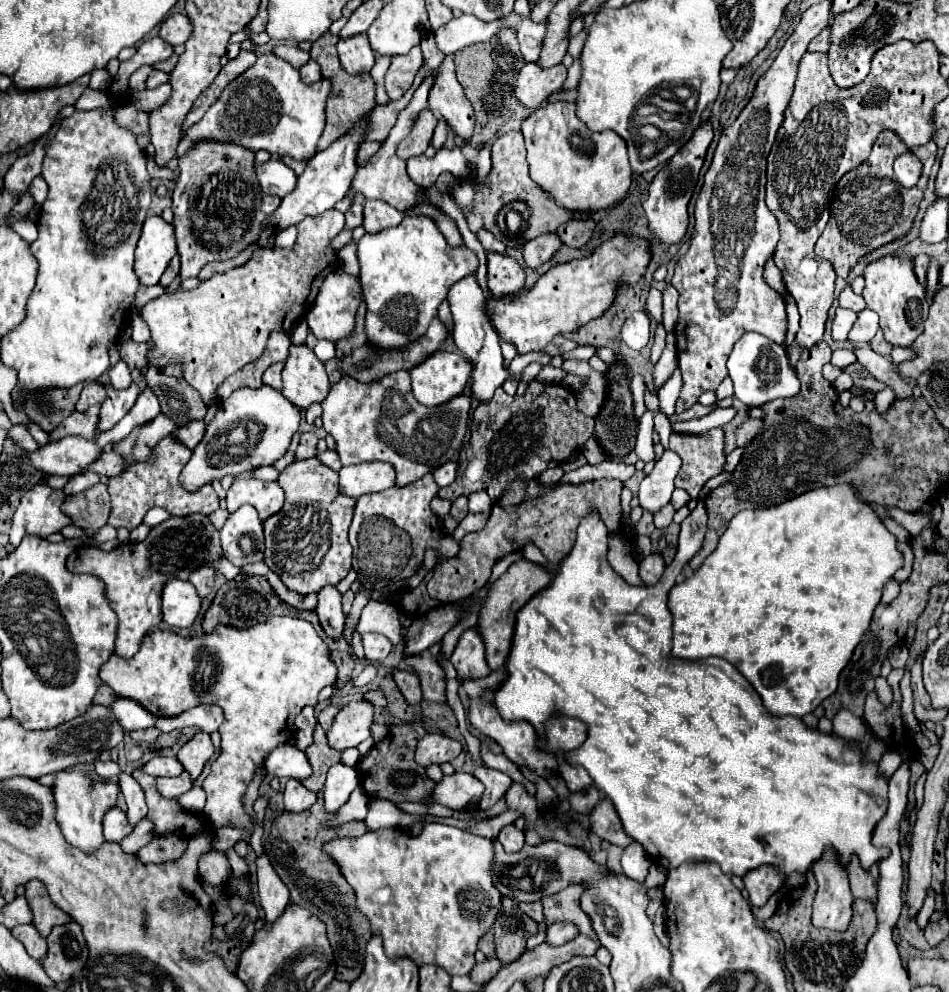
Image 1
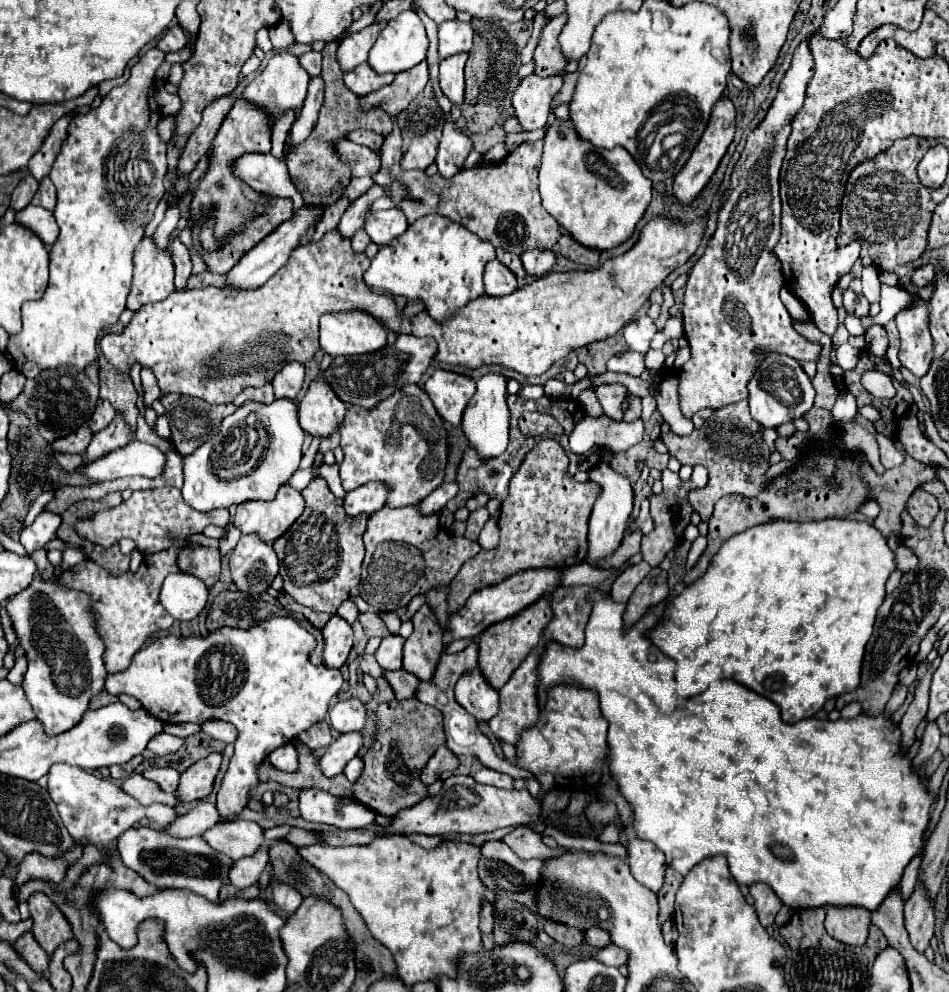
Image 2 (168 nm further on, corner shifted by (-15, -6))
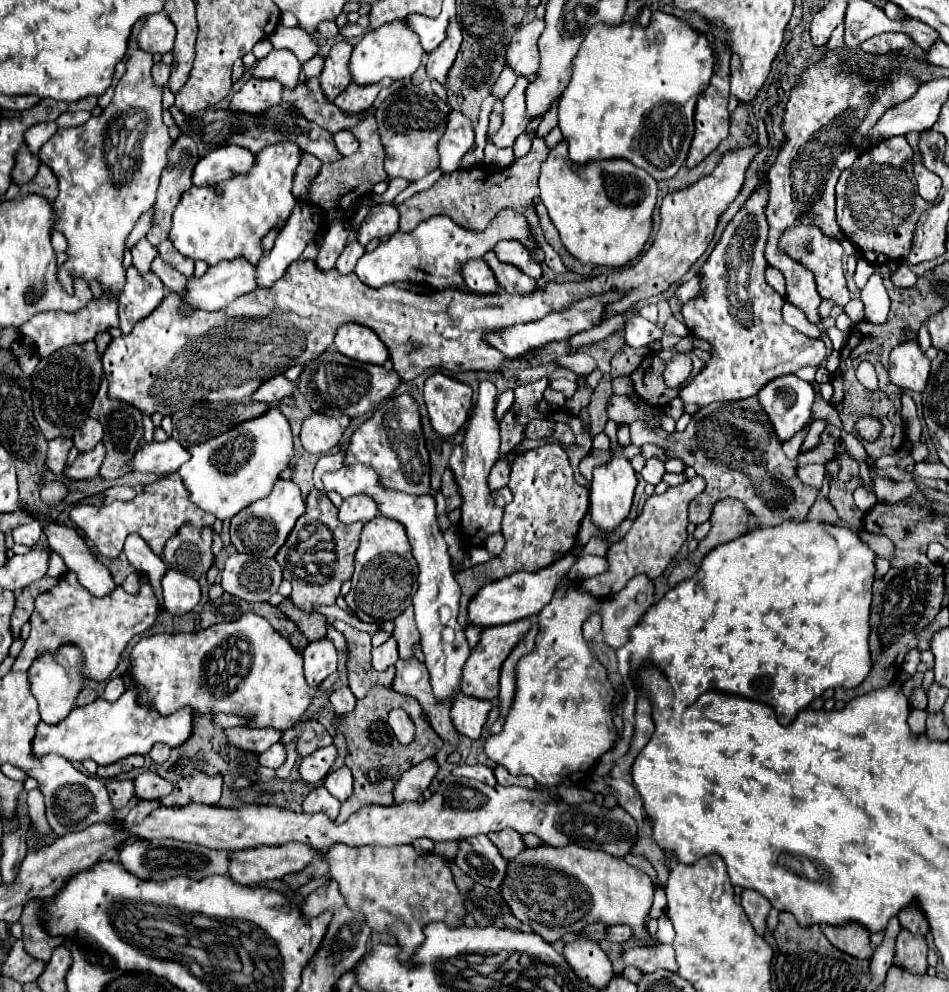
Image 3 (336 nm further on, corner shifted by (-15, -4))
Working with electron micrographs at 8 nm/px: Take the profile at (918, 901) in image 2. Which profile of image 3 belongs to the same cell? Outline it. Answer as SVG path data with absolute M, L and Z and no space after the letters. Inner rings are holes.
M901 931L897 937L897 949L893 965L899 969L907 969L915 975L925 975L927 971L927 943L921 935L913 935L909 931Z

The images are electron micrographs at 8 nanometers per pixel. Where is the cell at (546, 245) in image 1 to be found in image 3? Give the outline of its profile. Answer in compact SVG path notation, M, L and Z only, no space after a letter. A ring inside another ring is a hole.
M499 241L499 245L495 245L493 253L497 255L499 261L519 267L525 275L529 275L533 279L541 279L541 275L543 275L541 267L531 259L531 253L517 241Z

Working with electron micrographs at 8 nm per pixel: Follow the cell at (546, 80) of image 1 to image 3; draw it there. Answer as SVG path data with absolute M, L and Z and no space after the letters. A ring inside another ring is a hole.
M519 77L513 89L503 99L503 125L495 135L491 135L487 141L491 141L497 147L511 147L515 139L525 131L525 127L531 123L525 119L525 89L527 79Z

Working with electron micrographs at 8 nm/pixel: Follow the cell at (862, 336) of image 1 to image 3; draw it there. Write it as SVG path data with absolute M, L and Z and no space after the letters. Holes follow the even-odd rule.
M852 299L845 307L844 312L853 323L858 323L864 319L864 305L860 299Z

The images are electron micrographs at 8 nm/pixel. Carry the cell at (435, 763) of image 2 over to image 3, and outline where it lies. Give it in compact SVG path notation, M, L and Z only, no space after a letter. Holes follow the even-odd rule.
M427 759L419 765L411 767L407 773L403 773L403 777L399 777L399 781L395 783L395 789L393 789L395 805L403 803L403 801L417 801L421 797L421 793L429 787L437 769L439 769L437 761Z

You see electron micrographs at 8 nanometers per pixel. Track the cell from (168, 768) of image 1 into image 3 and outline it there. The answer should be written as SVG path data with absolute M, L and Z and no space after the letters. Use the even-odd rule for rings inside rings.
M143 771L141 775L137 775L133 779L133 787L135 787L137 799L163 799L173 789L169 781L161 779L157 773L151 773L151 771Z

